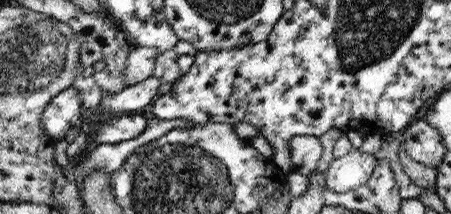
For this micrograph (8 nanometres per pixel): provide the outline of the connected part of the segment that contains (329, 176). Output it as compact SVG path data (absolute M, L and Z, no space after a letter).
M353 149L345 156L333 159L326 170L325 185L335 193L348 193L363 186L377 166L377 156Z

